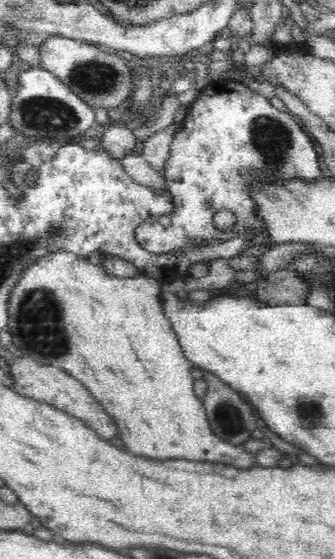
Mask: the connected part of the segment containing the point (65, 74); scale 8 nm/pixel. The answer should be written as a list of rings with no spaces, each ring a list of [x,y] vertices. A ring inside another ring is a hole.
[[[52,38],[40,46],[44,69],[56,75],[90,108],[104,108],[108,113],[128,102],[134,88],[133,66],[128,56],[84,40]]]

